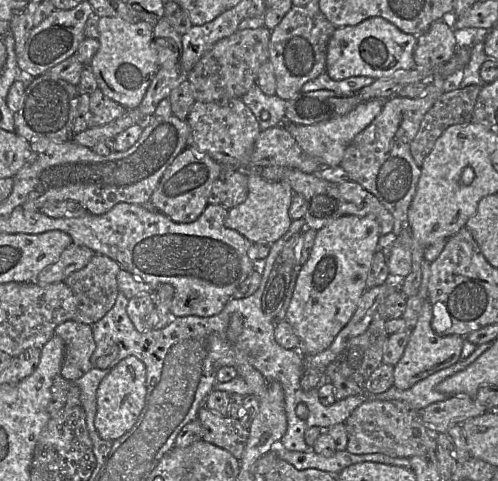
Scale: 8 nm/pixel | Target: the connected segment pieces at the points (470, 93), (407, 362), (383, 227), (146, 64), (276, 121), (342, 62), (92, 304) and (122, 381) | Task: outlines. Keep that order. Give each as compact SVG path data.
M468 85L444 92L427 111L410 144L411 155L419 167L431 152L436 140L449 126L473 121L480 90L481 85Z
M423 260L421 264L421 283L418 295L423 299L423 306L403 355L394 366L393 386L399 390L409 389L429 375L454 365L460 360L463 348L463 337L458 335L440 336L432 329L433 309L428 298L428 284L431 274L430 264L427 260Z
M289 169L280 182L286 182L294 194L300 194L305 198L307 211L304 219L308 228L318 231L341 216L354 215L364 217L373 214L380 225L381 235L384 236L393 232L393 215L381 204L376 196L364 189L357 182L349 180L332 183L321 179L315 174L306 174L294 169Z
M100 17L98 22L100 47L91 60L93 73L102 92L127 109L136 109L140 105L159 69L158 55L152 41L153 30L151 23L131 23L120 17Z
M255 84L242 98L245 105L252 111L260 130L282 126L286 122L286 102L276 94L264 94Z
M382 17L368 18L355 26L336 27L327 45L325 72L333 80L343 80L353 76L378 79L390 76L397 70L411 70L416 67L413 58L416 44L417 37L402 32Z
M96 254L82 269L70 274L64 282L74 293L77 299L77 311L72 320L87 325L93 325L103 318L114 306L119 293L117 274L121 270L120 265L111 258Z
M132 355L121 360L102 379L97 391L95 426L103 439L114 441L133 428L145 406L146 379L145 364Z

